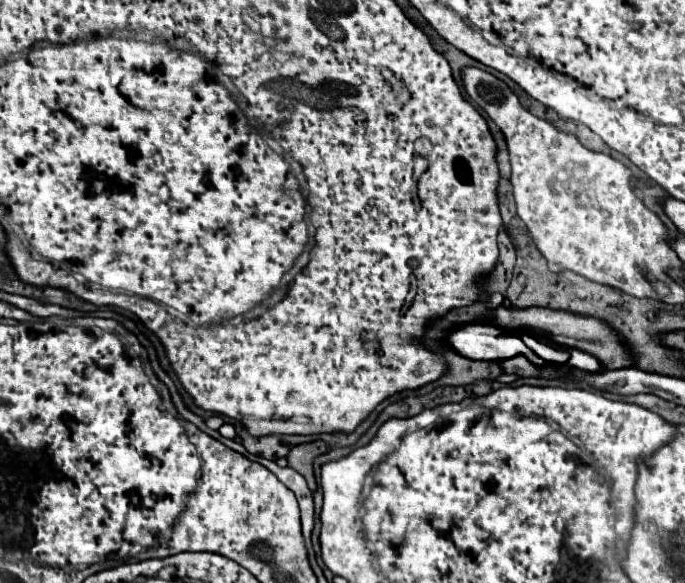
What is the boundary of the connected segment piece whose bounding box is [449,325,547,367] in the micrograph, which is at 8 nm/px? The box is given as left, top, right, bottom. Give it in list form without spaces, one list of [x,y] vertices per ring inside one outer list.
[[[463,325],[449,335],[449,343],[457,353],[461,353],[467,359],[505,361],[523,355],[537,367],[547,365],[547,361],[535,355],[521,341],[521,333],[497,325]]]

